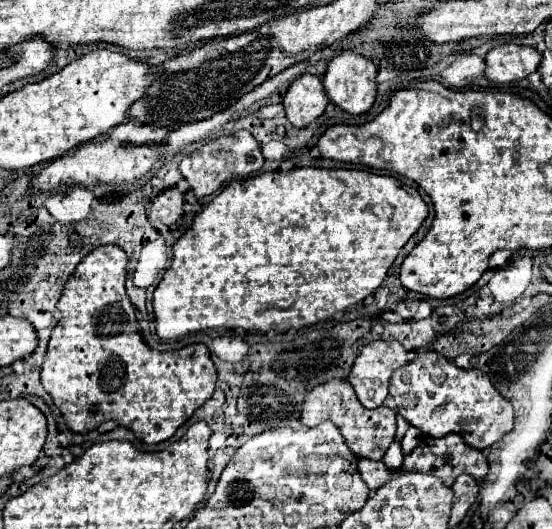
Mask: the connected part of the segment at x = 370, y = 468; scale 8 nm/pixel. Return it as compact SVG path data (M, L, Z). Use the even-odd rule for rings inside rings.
M360 459L358 461L358 473L360 473L360 477L366 481L366 485L370 489L382 487L394 475L392 471L386 469L386 465L382 461L370 461L370 459Z

